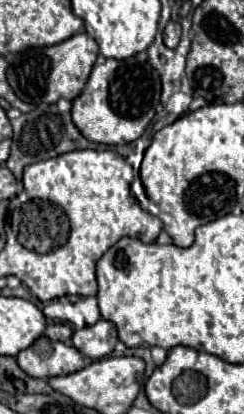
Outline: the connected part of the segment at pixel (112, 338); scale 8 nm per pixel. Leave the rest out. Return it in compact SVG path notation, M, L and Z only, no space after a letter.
M100 319L92 327L84 327L80 331L74 331L72 345L90 359L102 359L108 353L112 353L114 345L118 343L116 327L110 321Z

